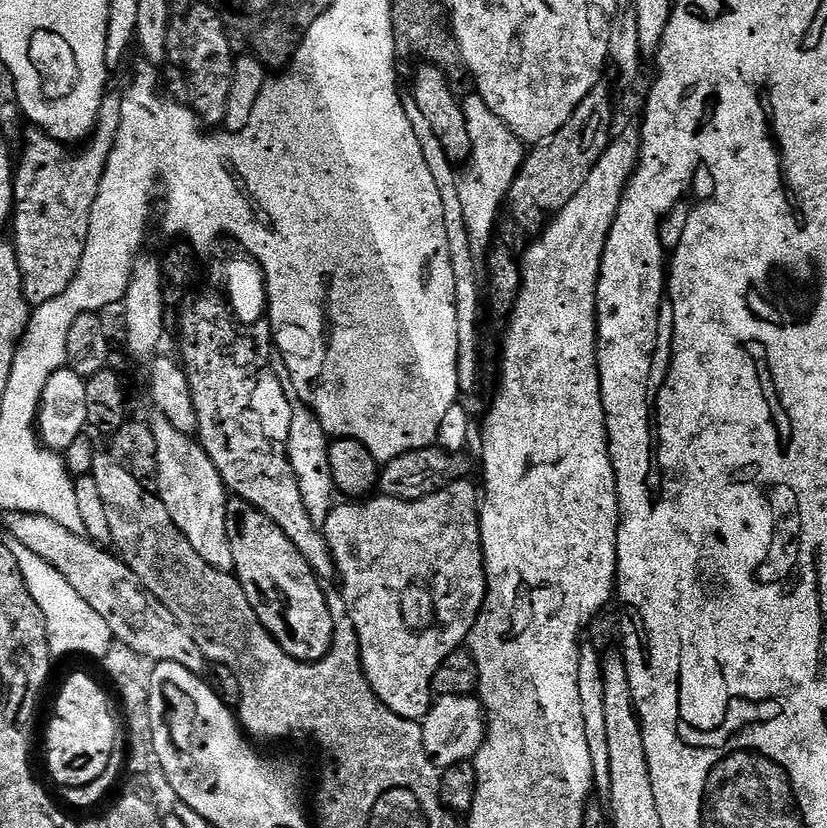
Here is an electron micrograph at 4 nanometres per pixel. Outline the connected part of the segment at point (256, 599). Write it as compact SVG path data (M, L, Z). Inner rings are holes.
M229 499L226 506L226 534L230 538L230 554L234 554L232 572L236 581L246 590L246 598L250 598L250 606L254 606L254 614L258 614L258 622L271 634L275 640L290 654L290 658L300 660L304 664L313 664L332 649L334 638L334 622L328 609L328 598L325 585L310 570L306 558L298 554L298 546L282 534L266 514L262 514L250 502Z

